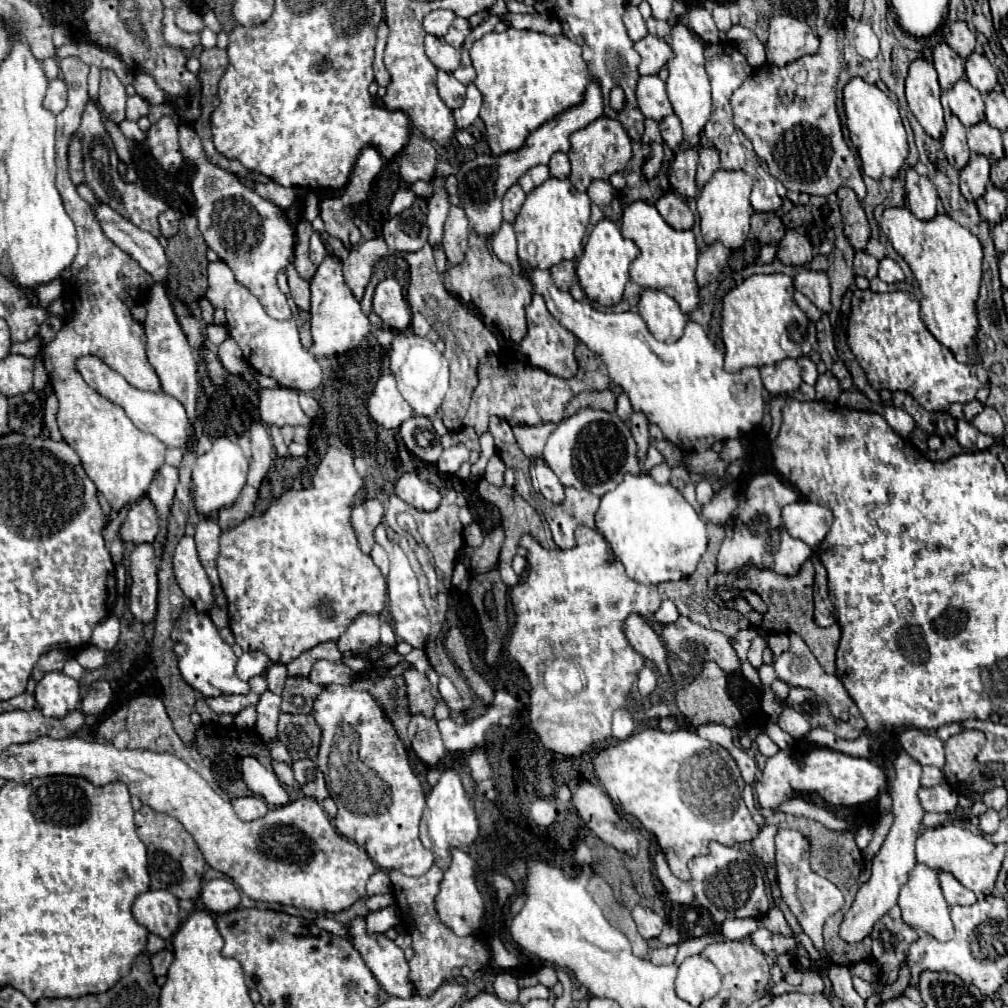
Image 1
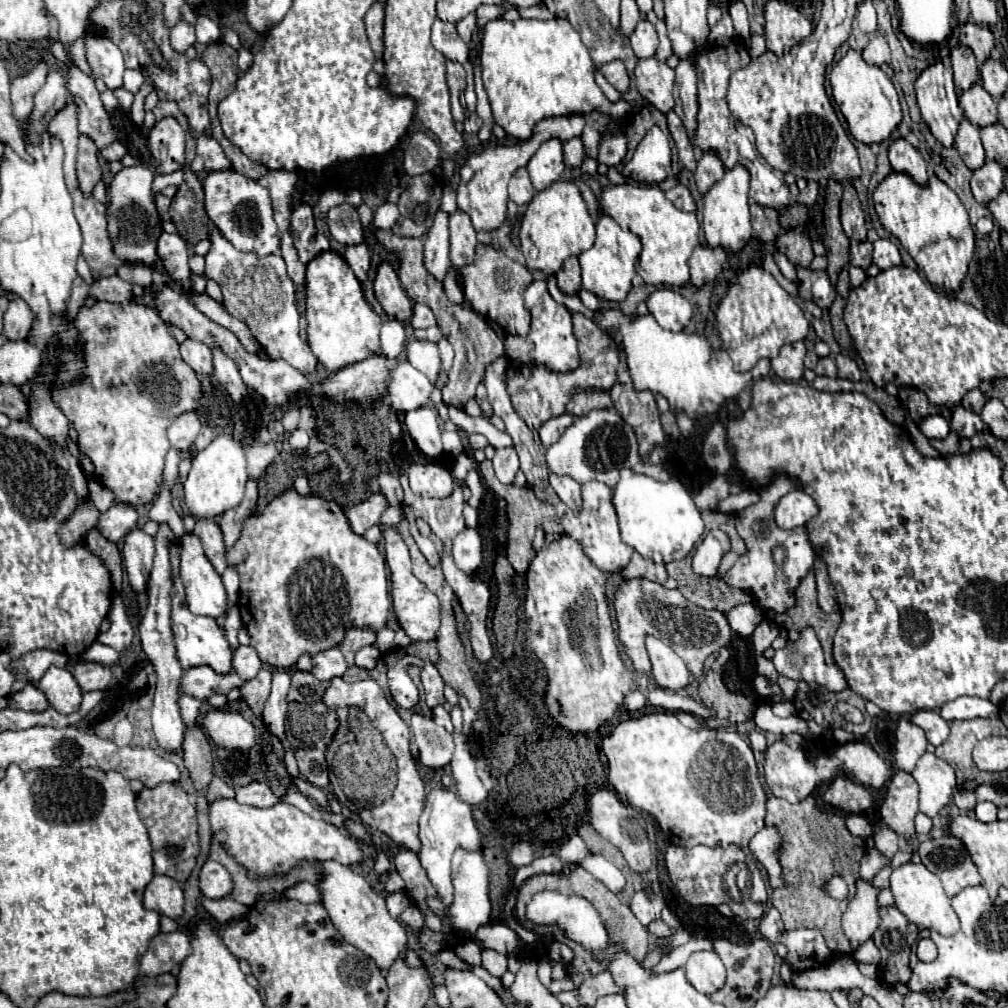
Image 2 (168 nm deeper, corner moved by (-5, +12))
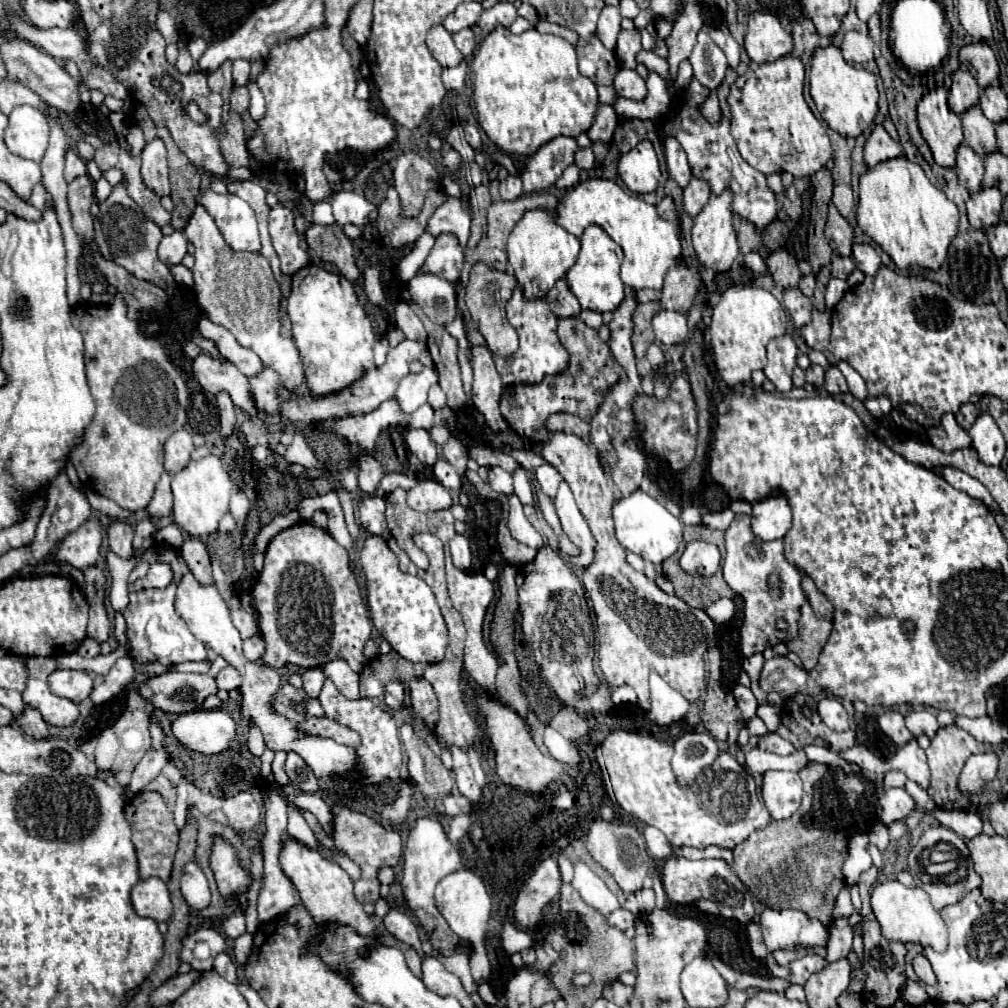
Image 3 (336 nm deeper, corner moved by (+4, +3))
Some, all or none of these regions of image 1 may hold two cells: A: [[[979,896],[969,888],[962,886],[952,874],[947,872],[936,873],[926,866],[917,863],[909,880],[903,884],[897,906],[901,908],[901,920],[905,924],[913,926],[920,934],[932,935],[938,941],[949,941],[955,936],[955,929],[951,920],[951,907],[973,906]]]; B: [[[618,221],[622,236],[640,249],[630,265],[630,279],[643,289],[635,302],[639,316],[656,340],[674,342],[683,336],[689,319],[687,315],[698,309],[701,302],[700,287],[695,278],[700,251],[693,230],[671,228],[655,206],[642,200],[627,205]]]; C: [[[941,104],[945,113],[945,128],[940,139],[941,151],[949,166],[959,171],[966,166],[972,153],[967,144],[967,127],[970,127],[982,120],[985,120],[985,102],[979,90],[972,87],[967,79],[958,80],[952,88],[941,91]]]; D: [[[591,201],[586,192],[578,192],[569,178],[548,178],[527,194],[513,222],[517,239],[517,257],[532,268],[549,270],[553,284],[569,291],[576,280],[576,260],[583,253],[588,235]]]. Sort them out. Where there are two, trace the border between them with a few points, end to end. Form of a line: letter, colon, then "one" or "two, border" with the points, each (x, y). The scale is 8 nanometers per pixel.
A: two, border (938, 873), (937, 878), (941, 892), (944, 899), (951, 906)
B: two, border (643, 289), (650, 287), (665, 291), (686, 315)
C: two, border (944, 110), (950, 111), (967, 126)
D: two, border (575, 261), (564, 259), (552, 265), (549, 269)

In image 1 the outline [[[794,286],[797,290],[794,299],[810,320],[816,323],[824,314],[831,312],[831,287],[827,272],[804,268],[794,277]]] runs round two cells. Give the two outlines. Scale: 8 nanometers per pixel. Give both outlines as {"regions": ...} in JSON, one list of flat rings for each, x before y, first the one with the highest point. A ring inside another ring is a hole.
{"regions":[[[804,268,794,277,794,286,814,303,824,314,832,310,831,287,827,272,813,271]],[[801,292,794,293,794,299,796,299,796,303,798,306,804,310,804,313,808,315,810,320,813,320,815,323,820,321,820,319,824,316,824,313,817,308,817,306,812,303,809,298,806,298,804,294]]]}

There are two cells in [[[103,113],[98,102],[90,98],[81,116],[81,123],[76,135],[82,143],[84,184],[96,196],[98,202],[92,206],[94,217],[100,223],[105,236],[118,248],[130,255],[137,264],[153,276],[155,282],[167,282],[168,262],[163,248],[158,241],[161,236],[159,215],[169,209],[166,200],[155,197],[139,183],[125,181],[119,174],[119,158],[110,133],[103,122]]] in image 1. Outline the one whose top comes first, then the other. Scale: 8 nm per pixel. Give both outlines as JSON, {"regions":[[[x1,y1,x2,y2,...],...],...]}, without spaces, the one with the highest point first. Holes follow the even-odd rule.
{"regions":[[[90,98,82,113,81,123,76,133,82,143,84,184,92,190,99,202,110,206,125,220,146,232,151,232,158,239,161,236,158,217,170,207,166,200,155,197,151,191,146,191,139,183,132,184,125,181,124,177,118,173,119,158,103,119,98,102]],[[99,201,92,206,92,211,109,240,130,255,143,270,149,272,155,282,167,282,168,262,165,248,156,236,138,228,110,206]]]}

